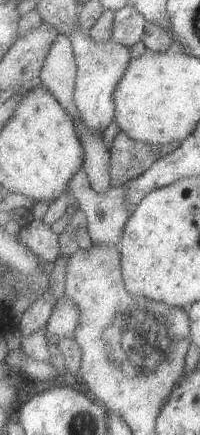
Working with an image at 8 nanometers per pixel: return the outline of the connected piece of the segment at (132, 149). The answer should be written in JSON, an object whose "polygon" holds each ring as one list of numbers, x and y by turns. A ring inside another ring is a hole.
{"polygon":[[121,131,112,148,111,176,113,185,124,186,147,173,159,159,176,151,182,142,149,144]]}

